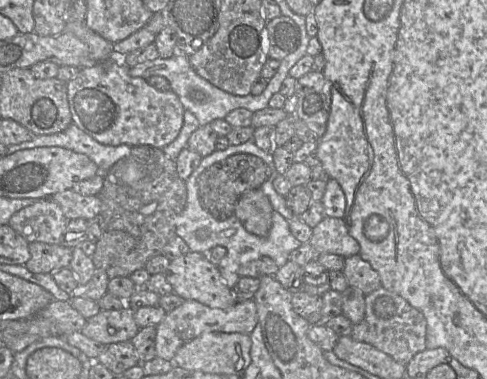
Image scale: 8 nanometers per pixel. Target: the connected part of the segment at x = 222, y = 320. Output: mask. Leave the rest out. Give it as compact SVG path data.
M184 300L173 311L166 313L156 326L156 356L172 361L177 350L203 333L223 332L250 335L257 325L257 309L254 300L237 301L227 309L211 308L194 300Z

